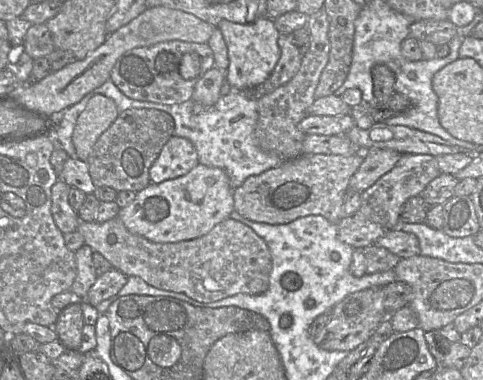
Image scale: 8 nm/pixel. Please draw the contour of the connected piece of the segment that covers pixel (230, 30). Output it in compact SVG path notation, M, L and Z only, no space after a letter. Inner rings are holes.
M267 16L251 24L239 24L222 20L217 26L226 42L229 67L226 79L233 89L248 90L265 82L277 65L281 50L278 45L279 31L273 20Z

